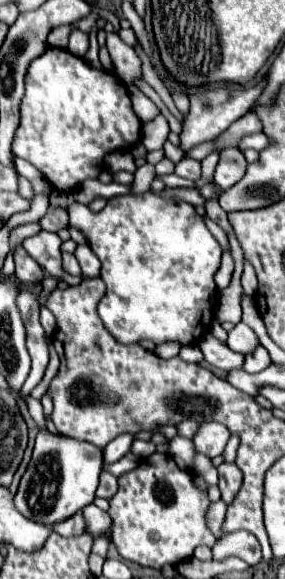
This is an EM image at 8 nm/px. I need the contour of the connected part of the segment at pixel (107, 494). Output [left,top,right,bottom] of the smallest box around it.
[97,472,117,498]

